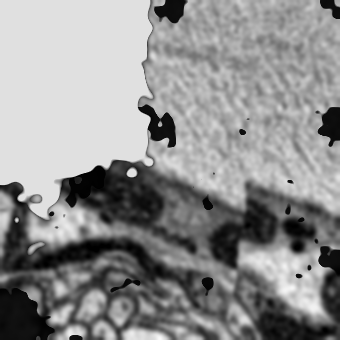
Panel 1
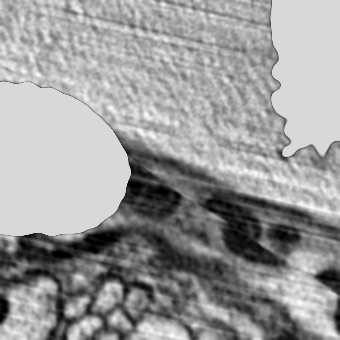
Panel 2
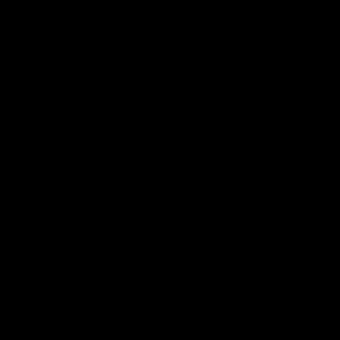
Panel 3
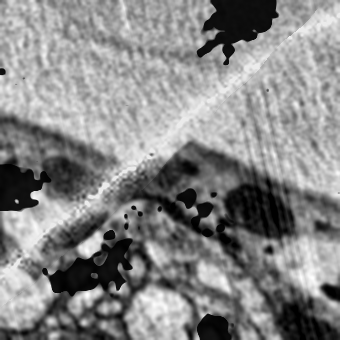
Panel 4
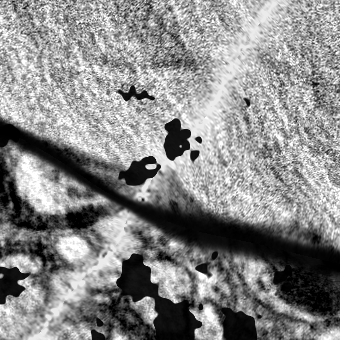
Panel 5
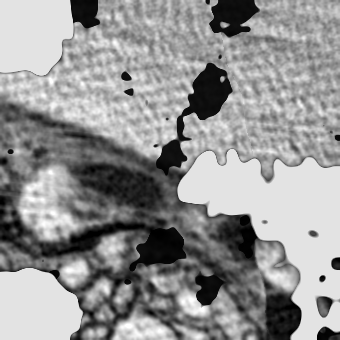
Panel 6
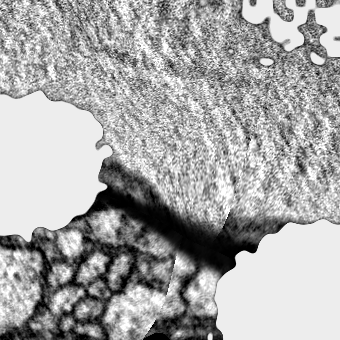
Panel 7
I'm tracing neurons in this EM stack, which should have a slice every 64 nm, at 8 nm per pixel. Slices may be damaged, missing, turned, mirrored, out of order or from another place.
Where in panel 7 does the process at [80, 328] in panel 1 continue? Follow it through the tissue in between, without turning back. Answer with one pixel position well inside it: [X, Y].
[63, 302]

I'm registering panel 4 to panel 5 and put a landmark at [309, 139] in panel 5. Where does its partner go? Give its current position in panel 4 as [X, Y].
[326, 108]

